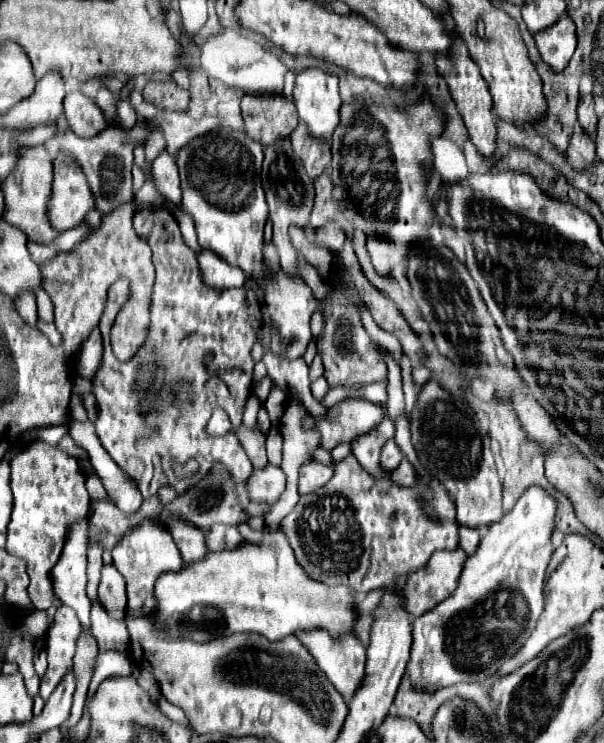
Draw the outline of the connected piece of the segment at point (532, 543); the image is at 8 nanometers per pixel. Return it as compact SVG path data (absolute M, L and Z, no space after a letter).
M530 486L516 502L516 506L500 520L500 522L494 522L486 536L480 540L480 546L476 550L476 554L468 556L466 564L464 564L464 570L460 574L460 580L458 580L458 588L442 602L438 602L434 608L426 610L422 616L418 616L414 622L412 622L412 650L410 650L410 660L408 660L408 676L410 676L410 682L412 682L412 688L416 690L436 690L436 688L444 688L444 686L452 686L456 682L462 682L462 680L472 680L472 672L494 672L498 666L502 666L510 654L514 654L530 636L530 632L534 630L536 622L538 622L538 616L542 614L542 608L544 608L544 578L546 578L546 566L550 562L550 556L554 552L554 546L550 544L550 538L554 534L554 524L556 524L556 510L558 510L558 500L548 492L544 490L542 486Z

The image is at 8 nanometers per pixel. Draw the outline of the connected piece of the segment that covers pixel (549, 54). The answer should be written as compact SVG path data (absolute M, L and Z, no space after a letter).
M562 14L558 18L558 24L536 32L534 40L542 60L554 70L564 70L576 48L576 28L572 18L568 14Z

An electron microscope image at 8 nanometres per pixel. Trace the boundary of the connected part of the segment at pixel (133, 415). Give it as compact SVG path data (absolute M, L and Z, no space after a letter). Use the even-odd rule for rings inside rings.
M146 208L146 210L136 210L134 214L134 230L136 234L146 240L152 248L152 262L156 268L156 284L154 284L154 292L152 292L152 308L150 308L150 334L148 340L144 342L144 346L140 348L140 352L128 360L128 362L118 362L110 350L110 328L114 324L114 318L118 314L118 310L122 308L124 300L128 298L128 280L116 280L110 286L108 292L108 300L106 300L106 308L100 320L100 332L102 332L102 340L104 340L104 356L102 356L102 364L98 366L98 372L92 380L92 394L96 396L98 402L98 420L96 420L96 434L102 442L102 446L106 450L112 450L112 460L132 478L136 480L136 484L140 486L140 492L144 498L150 498L158 492L158 488L172 484L178 494L184 492L186 488L194 486L210 468L216 460L224 462L230 470L230 474L236 478L236 482L244 482L250 478L250 474L254 472L254 466L250 462L250 458L246 456L246 452L242 450L234 430L230 430L224 436L206 436L204 428L208 422L208 416L200 416L196 410L192 410L190 406L180 410L174 402L174 396L170 394L172 382L178 378L190 378L194 382L194 396L198 394L200 386L206 384L206 380L210 378L204 366L204 354L214 354L214 362L218 366L218 376L220 380L226 382L226 386L236 392L236 406L228 410L230 414L230 422L232 428L238 428L242 424L242 412L246 406L246 400L250 398L250 390L252 390L252 368L254 368L254 360L250 356L252 344L256 342L256 320L252 316L248 316L248 312L244 310L244 290L242 288L230 288L230 290L212 290L202 282L200 276L200 268L196 262L196 254L192 248L188 248L182 240L180 228L172 216L172 212L168 212L168 208ZM188 460L196 460L200 464L200 470L190 476L190 478L180 478L174 470L176 464L186 464Z

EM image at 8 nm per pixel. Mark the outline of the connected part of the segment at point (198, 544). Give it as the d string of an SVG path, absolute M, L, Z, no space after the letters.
M170 520L168 530L174 536L174 542L186 564L206 556L208 550L204 546L204 532L198 532L198 528L190 528L190 524L182 524L182 520Z

